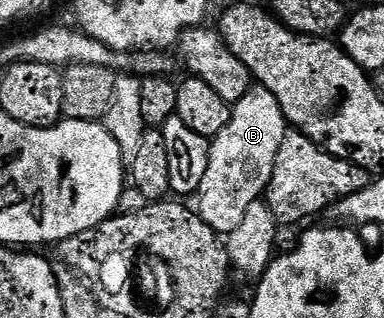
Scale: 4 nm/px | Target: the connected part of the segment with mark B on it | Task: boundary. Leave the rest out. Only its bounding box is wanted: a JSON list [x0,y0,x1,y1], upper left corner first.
[196,86,288,236]

